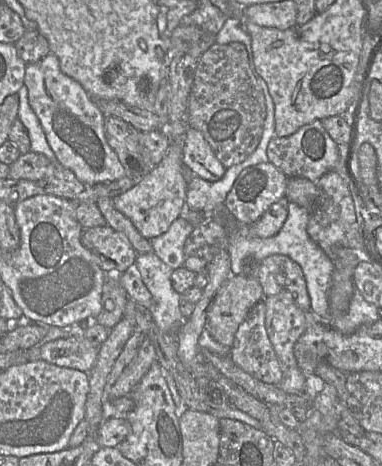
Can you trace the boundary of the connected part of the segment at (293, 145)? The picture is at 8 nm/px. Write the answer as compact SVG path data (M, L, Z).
M316 119L301 126L296 132L286 137L273 137L267 147L269 162L287 177L302 177L316 182L322 175L333 170L340 158L340 148Z

